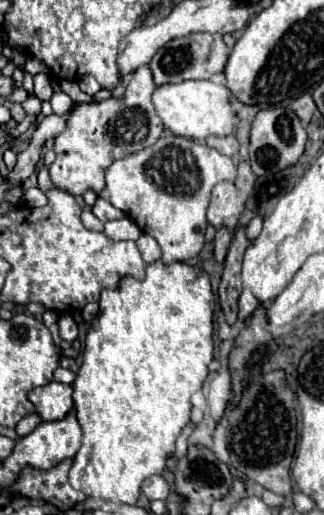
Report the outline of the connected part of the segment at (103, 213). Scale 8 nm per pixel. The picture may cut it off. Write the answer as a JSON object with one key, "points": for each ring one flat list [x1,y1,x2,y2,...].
{"points":[[97,197,95,205,93,205,93,213,95,213,95,217,99,217,103,223,105,223,105,221,111,221,111,219,121,219,121,217,125,217,123,211,115,209,109,201,105,201,105,199,101,199,101,197]]}

